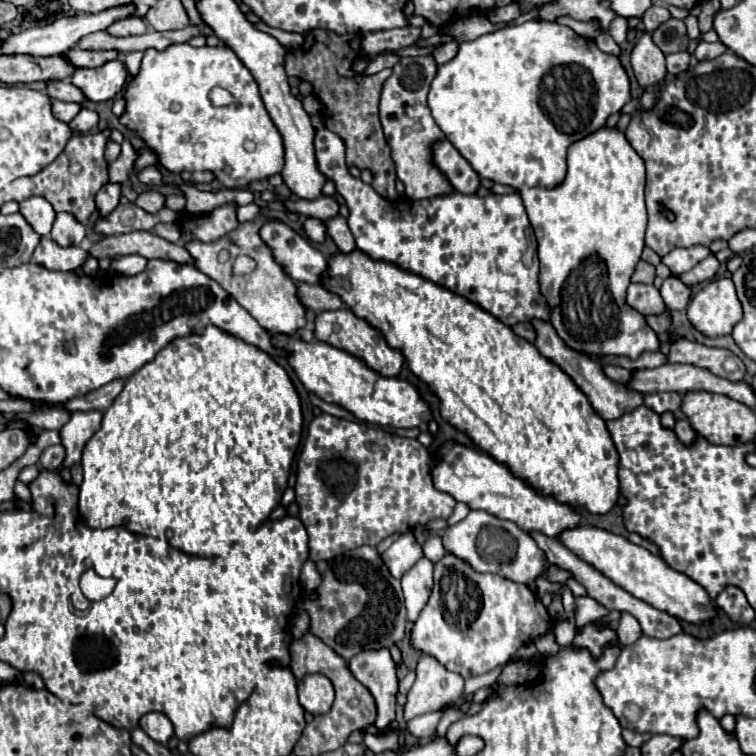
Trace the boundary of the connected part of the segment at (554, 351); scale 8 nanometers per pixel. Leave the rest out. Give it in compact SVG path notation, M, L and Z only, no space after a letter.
M531 319L531 325L535 329L535 347L541 351L541 355L545 355L549 361L557 363L571 379L573 383L587 395L589 403L593 405L593 409L597 411L597 415L601 415L605 421L617 419L621 417L625 411L633 411L635 407L639 407L643 403L643 393L633 391L631 387L623 385L623 383L615 383L609 377L605 377L603 373L603 365L599 361L593 361L585 355L579 355L577 351L569 349L555 333L555 329L551 327L551 323L541 323L541 319Z

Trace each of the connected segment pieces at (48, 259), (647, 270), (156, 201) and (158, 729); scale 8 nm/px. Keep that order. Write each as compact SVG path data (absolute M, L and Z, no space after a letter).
M41 237L39 247L35 249L33 261L53 271L75 271L89 259L89 253L79 247L59 247L51 237Z
M639 261L639 265L637 265L631 281L633 283L653 283L653 279L655 279L655 267L649 265L649 263L645 263L645 261Z
M147 191L147 193L141 193L135 201L137 207L145 209L147 213L157 213L161 207L165 207L165 197L161 193L155 193L155 191Z
M147 713L141 717L139 727L157 743L167 745L169 739L173 737L173 725L163 713Z

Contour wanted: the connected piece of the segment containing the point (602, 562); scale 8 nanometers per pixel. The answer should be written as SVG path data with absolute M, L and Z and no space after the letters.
M577 525L573 529L565 529L563 533L559 533L557 541L565 545L569 551L573 551L581 561L589 563L593 569L609 577L615 585L619 585L633 597L649 603L659 611L665 611L689 623L705 623L715 617L715 603L709 599L707 591L701 585L697 585L679 571L673 571L661 557L649 553L639 545L633 545L629 539L621 535L591 525Z

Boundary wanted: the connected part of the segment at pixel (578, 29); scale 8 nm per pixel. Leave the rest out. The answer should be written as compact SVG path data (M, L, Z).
M562 16L558 18L556 23L569 26L578 35L581 35L586 39L594 40L601 33L600 27L597 24L576 21L569 16Z

